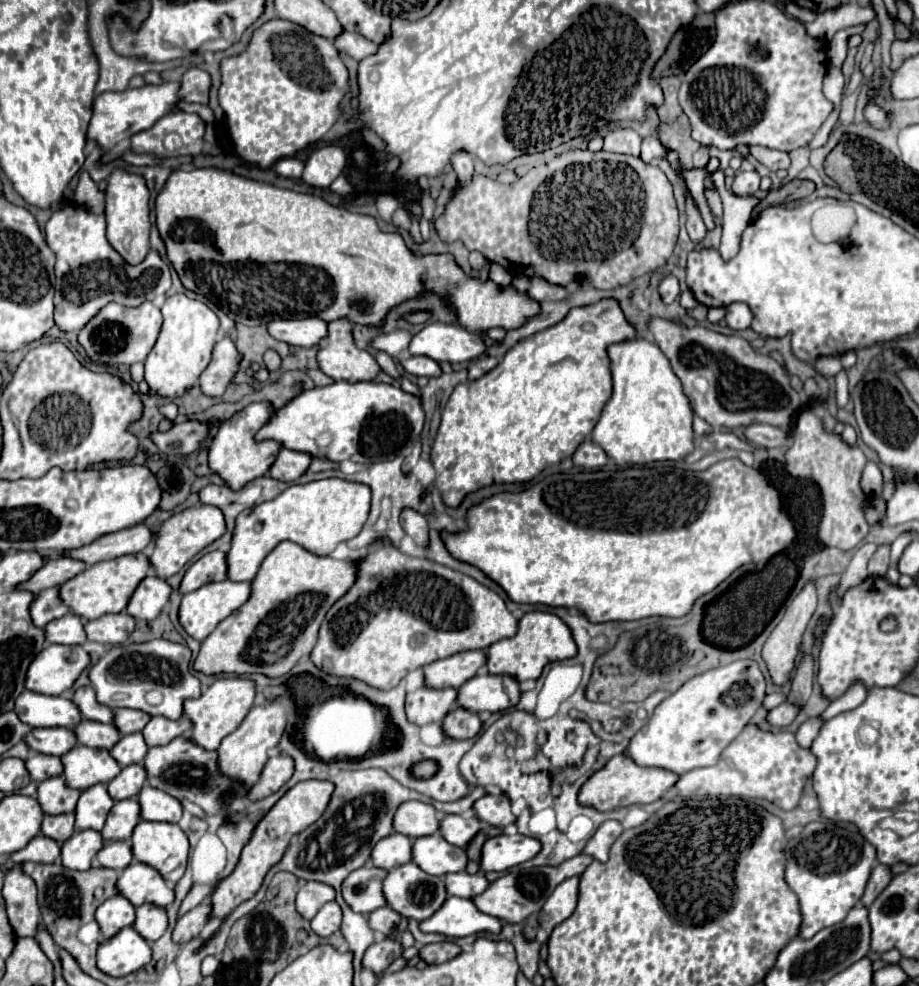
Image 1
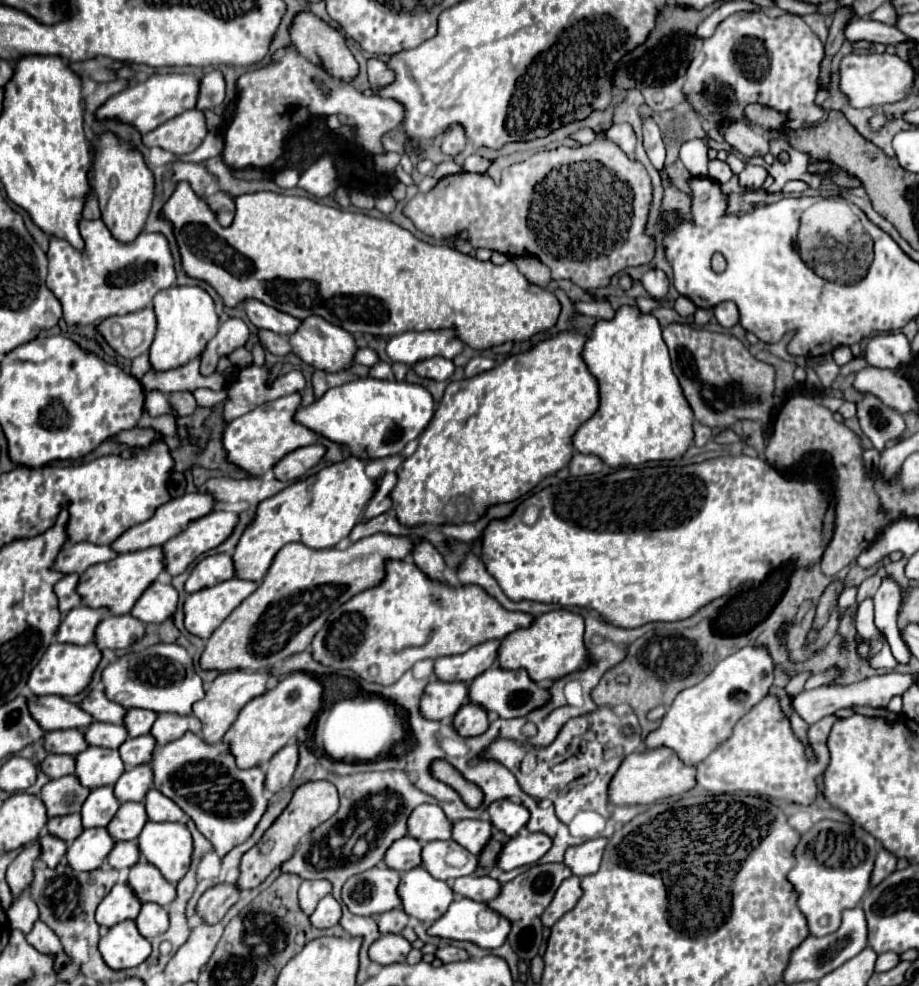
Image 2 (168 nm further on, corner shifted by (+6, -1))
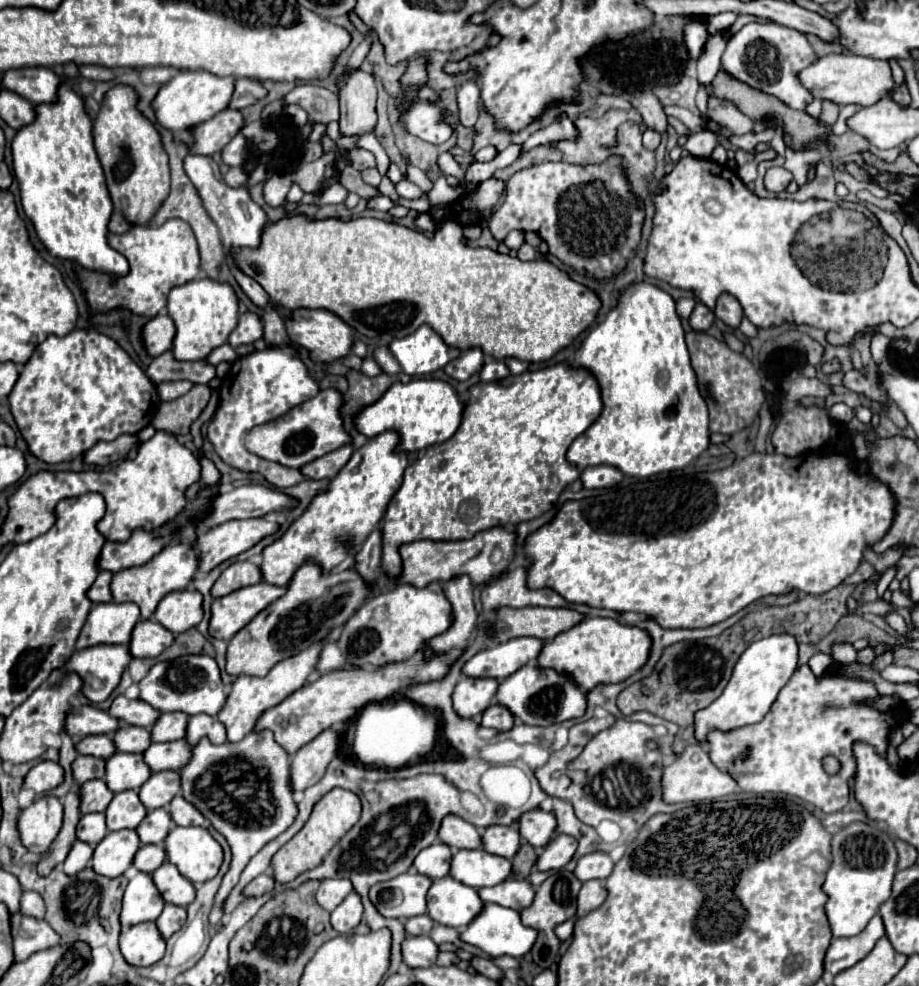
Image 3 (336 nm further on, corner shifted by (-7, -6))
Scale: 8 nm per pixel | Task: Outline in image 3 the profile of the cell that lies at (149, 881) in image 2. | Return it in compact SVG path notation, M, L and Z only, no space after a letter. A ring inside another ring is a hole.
M165 861L155 873L153 873L153 881L157 885L157 889L161 891L163 899L167 903L173 905L181 905L187 907L193 899L195 899L195 887L191 881L187 881L179 869L175 865L171 865L169 861Z

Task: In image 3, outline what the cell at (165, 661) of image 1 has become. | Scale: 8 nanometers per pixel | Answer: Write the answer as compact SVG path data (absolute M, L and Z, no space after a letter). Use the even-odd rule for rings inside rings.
M185 655L167 663L157 663L151 667L149 675L139 683L139 689L141 689L139 697L163 713L183 711L187 715L197 713L217 715L227 699L223 693L221 671L215 659L207 655Z

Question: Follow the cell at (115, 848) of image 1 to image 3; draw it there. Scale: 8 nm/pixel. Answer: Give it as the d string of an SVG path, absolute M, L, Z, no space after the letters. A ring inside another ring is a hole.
M141 845L141 849L135 855L135 867L145 873L153 873L161 863L167 859L167 853L163 845Z

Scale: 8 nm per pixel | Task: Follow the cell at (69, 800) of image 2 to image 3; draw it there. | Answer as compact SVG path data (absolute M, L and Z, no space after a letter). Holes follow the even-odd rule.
M87 781L81 785L81 815L105 811L115 793L107 789L105 781Z

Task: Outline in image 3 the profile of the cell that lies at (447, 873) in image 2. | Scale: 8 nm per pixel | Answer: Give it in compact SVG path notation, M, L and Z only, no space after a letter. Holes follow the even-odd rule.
M461 849L451 859L451 877L481 889L503 883L511 875L511 861L483 849Z

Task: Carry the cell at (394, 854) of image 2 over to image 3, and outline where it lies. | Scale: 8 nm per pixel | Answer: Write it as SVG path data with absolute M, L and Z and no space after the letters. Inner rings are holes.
M433 843L431 847L423 849L413 867L431 877L431 879L439 879L439 877L447 877L449 875L449 863L451 863L451 857L453 857L453 851L449 845L443 845L443 843Z

